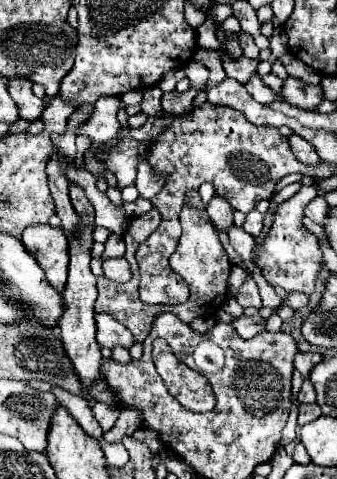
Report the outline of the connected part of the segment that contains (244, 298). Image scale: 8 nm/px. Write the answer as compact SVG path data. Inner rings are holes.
M249 278L243 288L239 290L239 294L235 296L237 302L243 306L243 308L249 308L249 306L255 306L255 308L261 308L261 296L259 296L259 288L255 284L253 278Z

